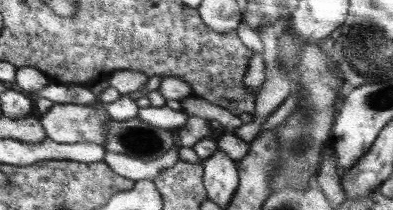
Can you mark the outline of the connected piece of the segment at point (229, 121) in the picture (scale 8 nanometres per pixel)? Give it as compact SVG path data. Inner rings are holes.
M188 96L180 99L176 106L184 110L189 116L196 116L202 119L216 120L221 122L224 127L236 128L242 126L244 122L249 121L251 117L238 117L228 112L222 106L216 106L211 102L205 101L203 98L196 96Z

